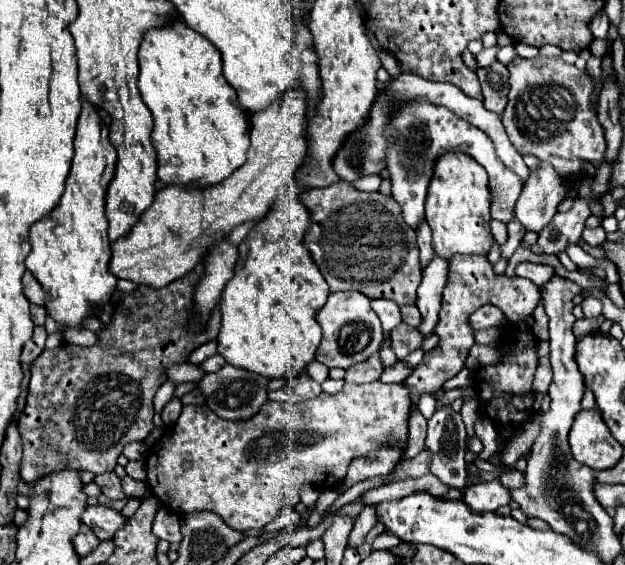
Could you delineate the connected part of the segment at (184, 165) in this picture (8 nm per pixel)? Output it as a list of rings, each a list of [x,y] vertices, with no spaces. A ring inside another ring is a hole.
[[[176,20],[144,34],[138,60],[138,88],[154,116],[152,142],[158,154],[158,178],[164,184],[216,184],[246,162],[248,116],[222,76],[220,50],[208,38]]]

